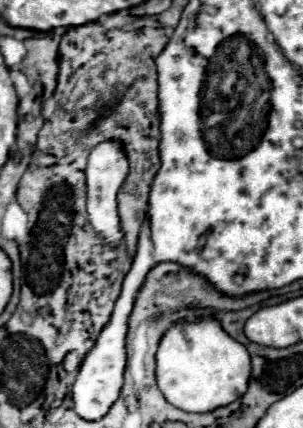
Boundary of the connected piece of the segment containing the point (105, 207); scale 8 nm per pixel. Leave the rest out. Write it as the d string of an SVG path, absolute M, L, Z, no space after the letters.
M102 142L98 144L92 154L88 156L86 166L86 180L88 180L88 218L94 226L94 232L108 244L116 244L122 238L120 224L118 224L118 210L116 210L116 194L128 174L128 160L122 152L120 142Z

